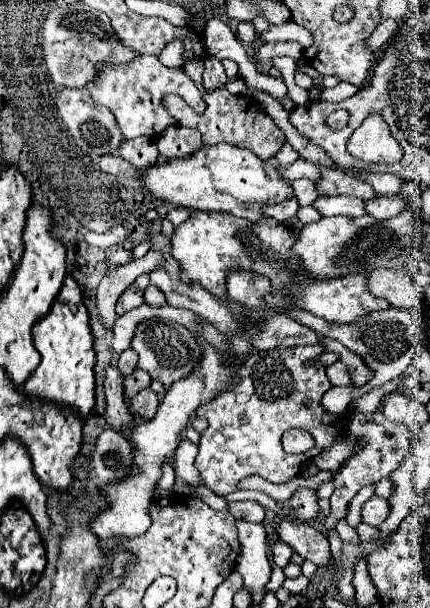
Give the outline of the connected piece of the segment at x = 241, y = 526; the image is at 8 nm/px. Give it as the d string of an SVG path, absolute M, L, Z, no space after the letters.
M236 521L240 555L236 561L236 569L244 577L244 585L250 591L262 591L266 581L270 579L270 561L266 555L266 533L260 523Z

